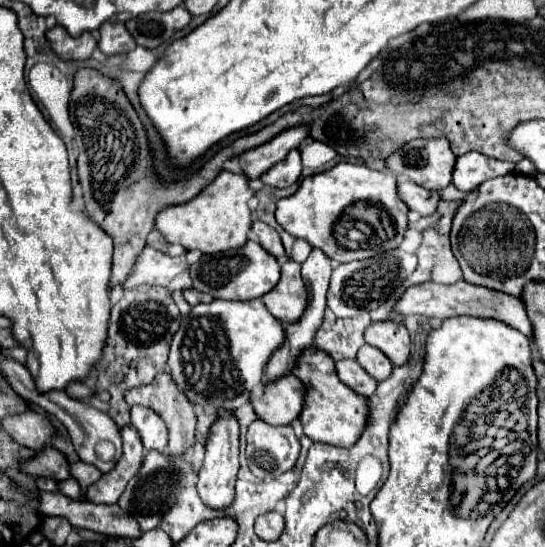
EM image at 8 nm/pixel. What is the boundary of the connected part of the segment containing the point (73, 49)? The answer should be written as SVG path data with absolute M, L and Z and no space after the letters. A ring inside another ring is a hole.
M56 25L48 29L46 33L52 49L62 57L62 59L72 59L72 61L86 61L90 59L92 51L96 49L96 39L86 31L80 37L70 37L62 25Z

